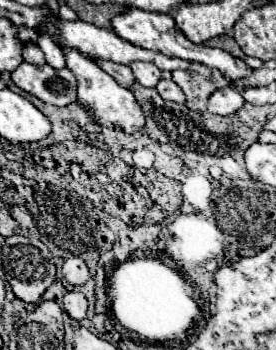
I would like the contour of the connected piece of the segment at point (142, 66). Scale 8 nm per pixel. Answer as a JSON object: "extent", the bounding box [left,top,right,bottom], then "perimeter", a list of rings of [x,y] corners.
{"extent":[129,62,161,88],"perimeter":[[[133,62],[129,66],[131,66],[131,70],[141,86],[155,88],[157,82],[161,80],[161,70],[153,62]]]}

